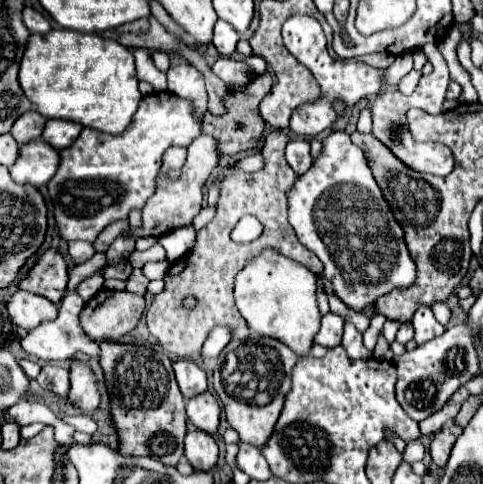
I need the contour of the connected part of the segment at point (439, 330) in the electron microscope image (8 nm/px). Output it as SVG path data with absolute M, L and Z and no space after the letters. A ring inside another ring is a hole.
M420 307L412 319L414 325L414 341L420 345L424 341L430 341L438 335L442 335L446 329L434 319L430 307Z

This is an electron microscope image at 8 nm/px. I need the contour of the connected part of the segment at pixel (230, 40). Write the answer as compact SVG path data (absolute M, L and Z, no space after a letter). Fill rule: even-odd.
M218 19L214 25L214 37L212 37L212 45L216 47L216 51L220 55L232 55L236 51L236 43L238 43L236 29L230 23Z

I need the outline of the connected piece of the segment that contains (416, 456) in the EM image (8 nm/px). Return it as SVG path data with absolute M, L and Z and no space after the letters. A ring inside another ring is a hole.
M408 441L406 443L406 449L404 449L404 461L408 463L414 463L414 461L422 461L424 457L424 445L422 441Z

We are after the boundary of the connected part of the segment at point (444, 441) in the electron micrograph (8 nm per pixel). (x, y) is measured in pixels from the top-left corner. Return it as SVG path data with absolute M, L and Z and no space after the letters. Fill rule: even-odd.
M446 425L438 433L432 435L432 439L430 439L430 455L432 455L432 461L438 467L446 465L446 461L450 457L450 449L452 449L452 445L458 439L460 433L462 433L460 425Z

